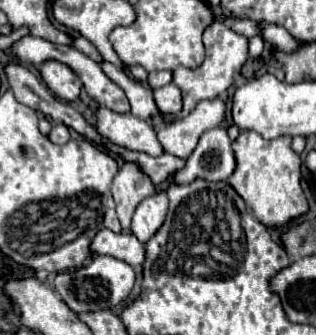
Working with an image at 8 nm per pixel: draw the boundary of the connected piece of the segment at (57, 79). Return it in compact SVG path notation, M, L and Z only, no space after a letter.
M46 60L40 68L40 76L50 88L50 92L54 92L58 98L66 102L72 102L78 98L82 82L66 64L56 60Z

